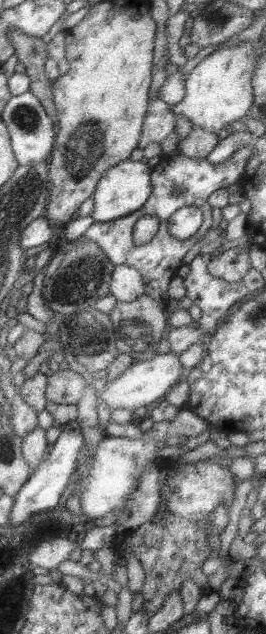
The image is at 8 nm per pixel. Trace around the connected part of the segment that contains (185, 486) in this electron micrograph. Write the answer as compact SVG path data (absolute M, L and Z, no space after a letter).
M207 461L196 462L186 468L183 464L180 471L173 470L169 480L161 487L161 500L166 501L166 514L158 522L152 519L146 524L124 533L126 552L133 552L142 564L145 577L141 585L143 598L142 609L146 618L150 618L158 606L166 600L172 591L179 592L187 579L204 592L210 591L207 577L202 573L204 560L211 558L212 549L208 545L208 519L217 508L228 510L234 500L236 483L228 468L218 463Z

